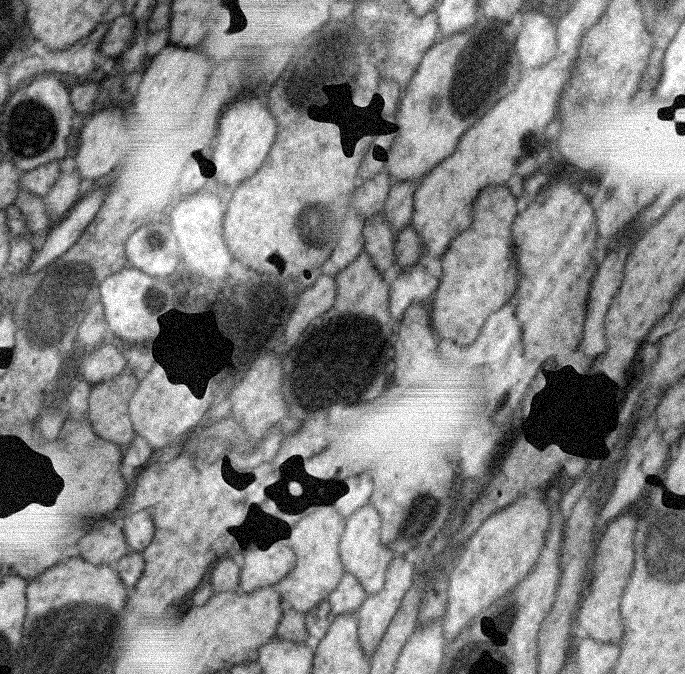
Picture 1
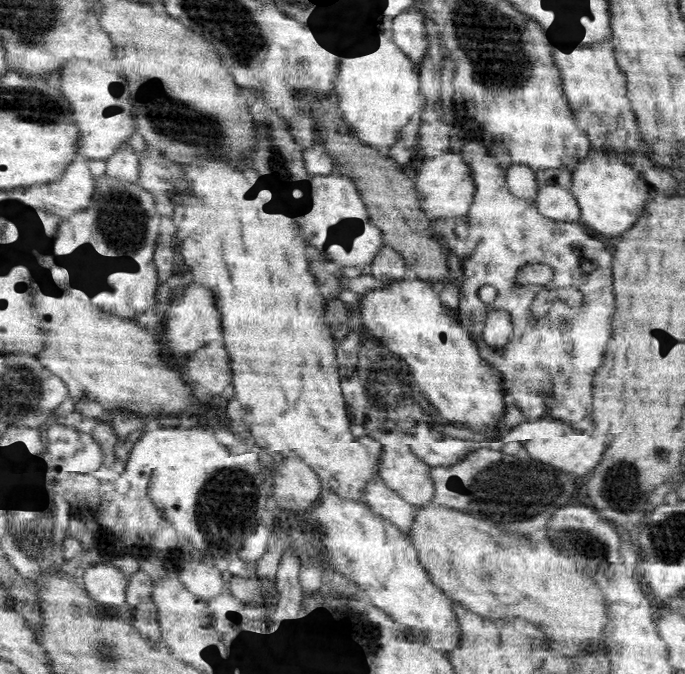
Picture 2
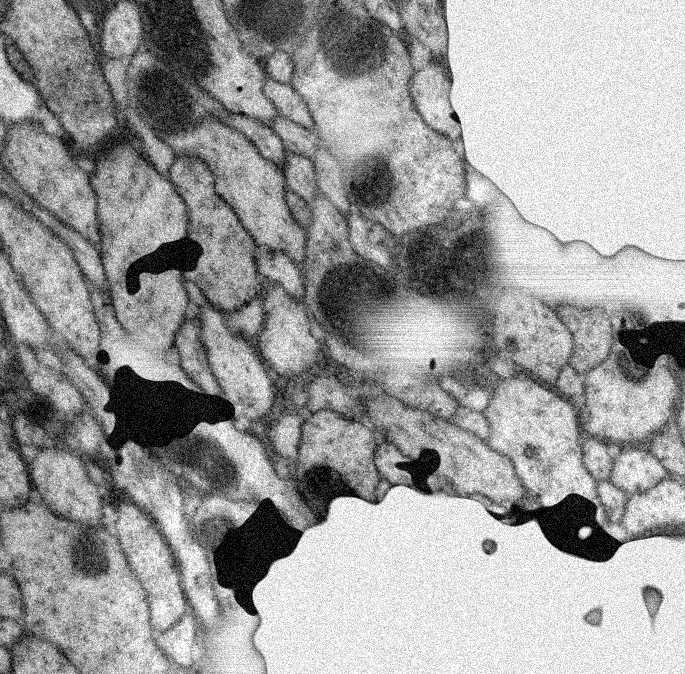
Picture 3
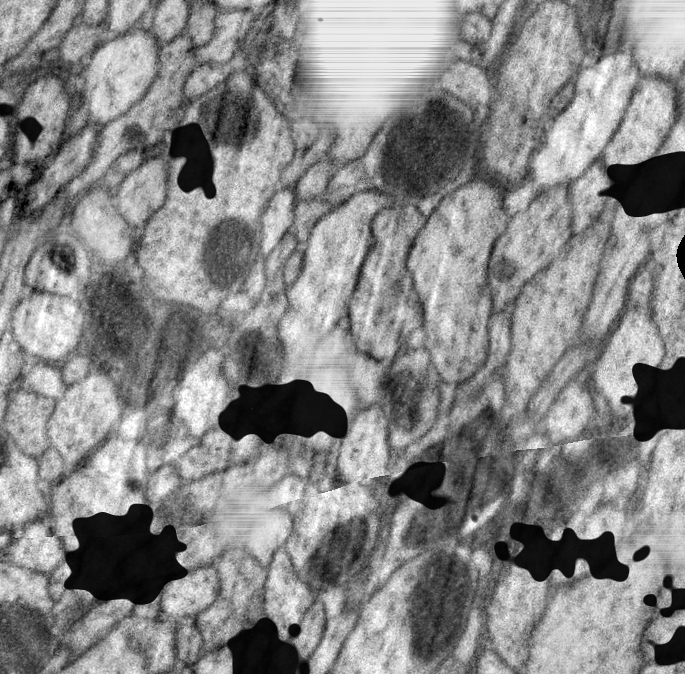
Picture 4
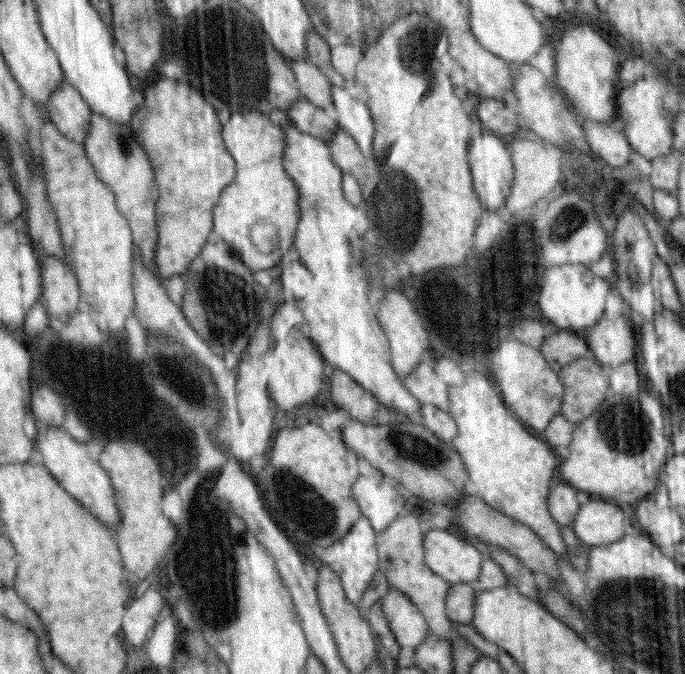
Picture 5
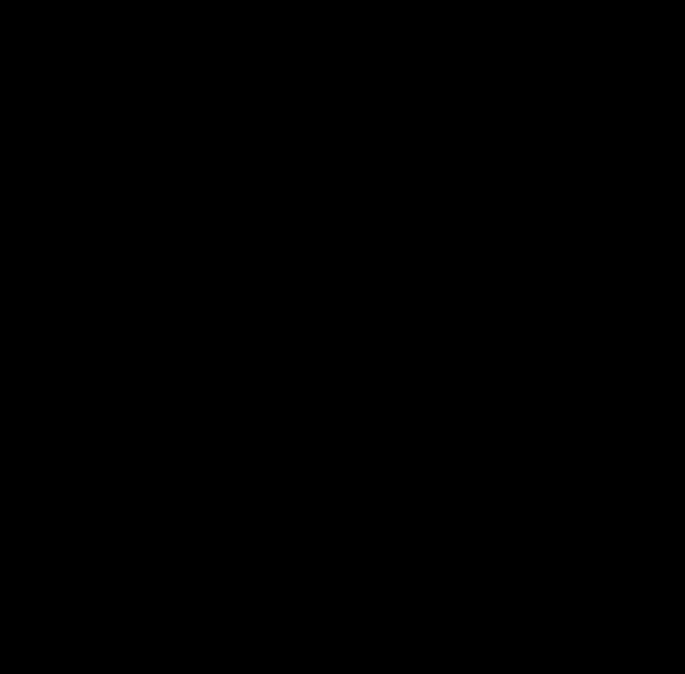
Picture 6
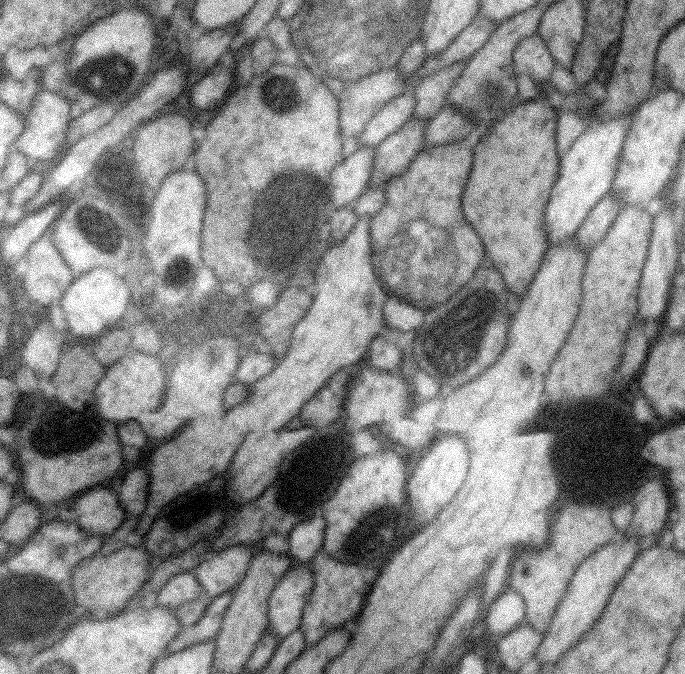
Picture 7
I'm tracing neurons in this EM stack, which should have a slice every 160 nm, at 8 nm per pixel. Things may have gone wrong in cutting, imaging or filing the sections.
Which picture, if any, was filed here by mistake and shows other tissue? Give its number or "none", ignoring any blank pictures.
2

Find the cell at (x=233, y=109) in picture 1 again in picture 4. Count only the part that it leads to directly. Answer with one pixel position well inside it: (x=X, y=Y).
(x=144, y=193)

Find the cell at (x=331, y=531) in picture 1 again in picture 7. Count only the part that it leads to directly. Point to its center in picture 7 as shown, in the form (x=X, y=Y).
(x=248, y=617)

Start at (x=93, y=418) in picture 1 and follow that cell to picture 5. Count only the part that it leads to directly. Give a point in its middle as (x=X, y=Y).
(x=583, y=390)

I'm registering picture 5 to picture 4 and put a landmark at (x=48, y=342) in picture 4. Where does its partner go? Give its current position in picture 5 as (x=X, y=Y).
(x=577, y=307)

